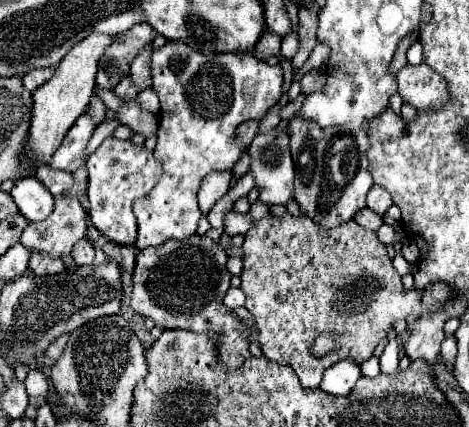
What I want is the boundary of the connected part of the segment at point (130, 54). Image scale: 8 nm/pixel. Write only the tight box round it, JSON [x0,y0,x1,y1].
[96,24,156,90]

